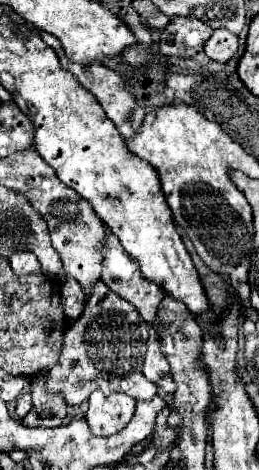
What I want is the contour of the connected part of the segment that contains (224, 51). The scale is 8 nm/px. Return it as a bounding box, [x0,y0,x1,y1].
[204,28,238,62]

